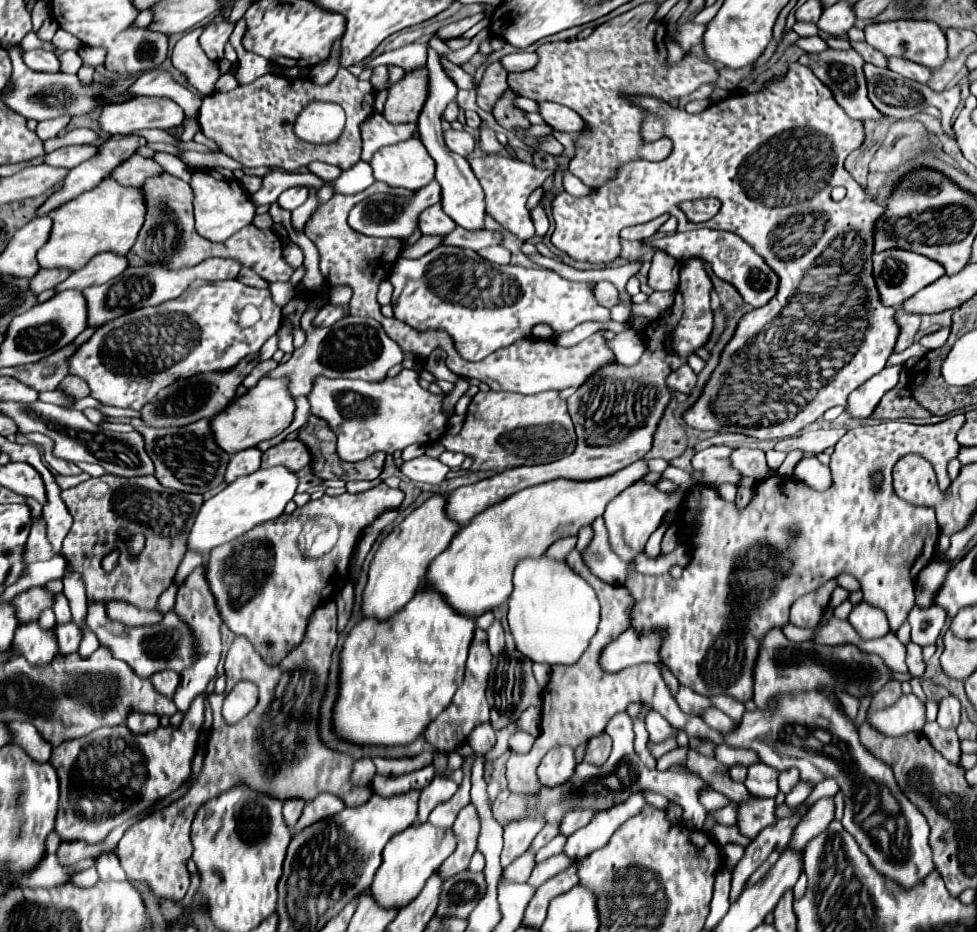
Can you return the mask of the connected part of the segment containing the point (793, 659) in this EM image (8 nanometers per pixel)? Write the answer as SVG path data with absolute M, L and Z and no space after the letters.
M780 628L766 634L756 666L754 666L754 702L760 710L778 694L800 694L812 690L842 690L856 698L874 696L886 682L892 682L892 670L886 666L884 658L878 654L862 652L856 644L816 644L816 642L792 642Z

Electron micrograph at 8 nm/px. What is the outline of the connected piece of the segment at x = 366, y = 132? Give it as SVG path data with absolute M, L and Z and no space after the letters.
M372 116L360 128L360 132L362 132L362 160L368 162L372 158L372 154L382 146L412 138L414 130L416 130L416 124L388 126L388 122L382 116Z

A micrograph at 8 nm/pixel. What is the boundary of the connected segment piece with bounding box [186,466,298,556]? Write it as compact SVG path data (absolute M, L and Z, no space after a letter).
M282 466L268 468L268 470L260 468L254 474L238 478L236 482L228 484L222 492L218 492L214 498L210 498L202 504L202 508L196 516L196 522L186 540L188 550L194 550L194 552L200 552L202 556L206 556L206 554L210 554L212 548L246 534L256 524L276 518L278 514L284 512L284 506L296 494L296 486L298 486L296 474Z

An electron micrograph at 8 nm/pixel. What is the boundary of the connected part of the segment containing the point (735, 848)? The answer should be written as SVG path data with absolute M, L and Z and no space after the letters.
M728 843L723 847L723 855L725 865L736 865L742 858L745 852L745 847L735 844Z

